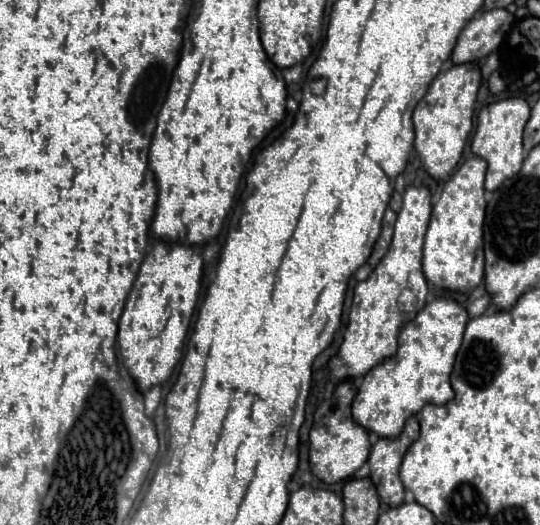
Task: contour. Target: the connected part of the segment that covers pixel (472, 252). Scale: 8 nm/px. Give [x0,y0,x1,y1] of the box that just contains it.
[423,157,487,293]

